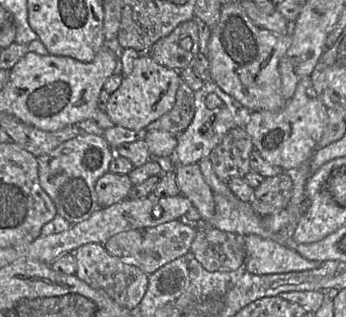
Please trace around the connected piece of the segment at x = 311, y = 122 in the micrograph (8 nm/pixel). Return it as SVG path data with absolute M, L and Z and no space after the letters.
M306 76L299 80L293 96L286 100L279 112L256 111L251 113L245 130L251 137L254 150L268 163L293 172L306 162L316 150L323 134L327 107L316 97L311 79Z

